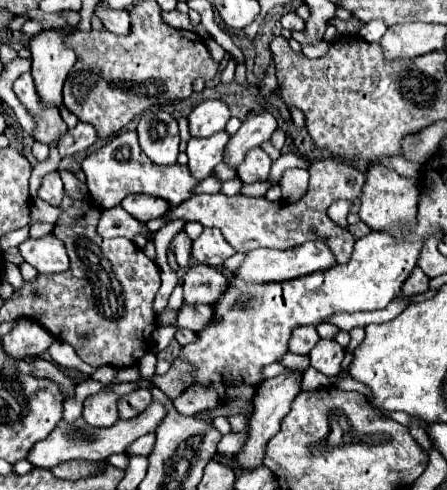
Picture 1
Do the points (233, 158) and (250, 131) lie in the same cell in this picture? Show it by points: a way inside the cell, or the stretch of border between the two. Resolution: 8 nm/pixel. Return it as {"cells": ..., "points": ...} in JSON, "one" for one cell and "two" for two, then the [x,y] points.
{"cells":"one","points":[[238,144]]}

